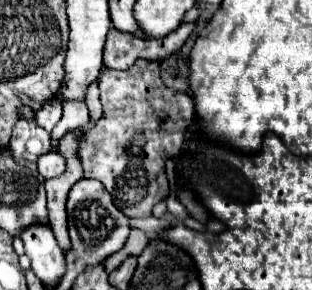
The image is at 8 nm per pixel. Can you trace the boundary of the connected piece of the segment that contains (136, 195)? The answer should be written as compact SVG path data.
M136 60L134 66L130 66L126 72L112 72L102 74L98 78L100 88L100 102L104 106L104 116L80 138L80 162L84 166L86 178L96 178L104 184L104 188L110 192L114 204L130 218L144 218L150 216L152 206L160 200L166 200L170 196L168 178L164 172L166 158L174 152L172 146L180 146L186 140L186 128L192 122L194 104L188 94L176 92L172 88L166 88L160 80L160 66L152 60Z

